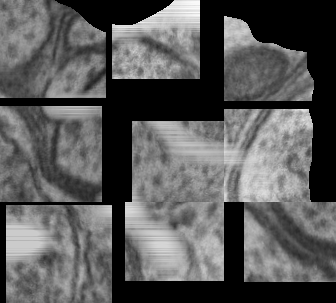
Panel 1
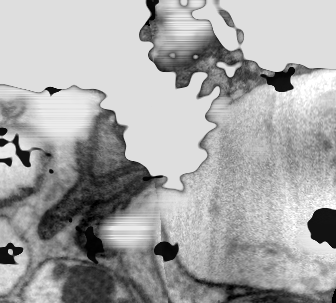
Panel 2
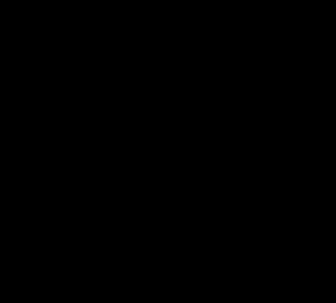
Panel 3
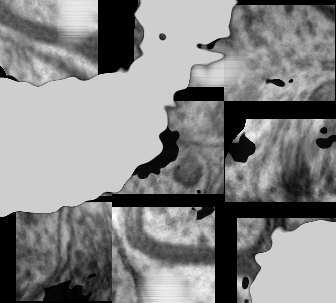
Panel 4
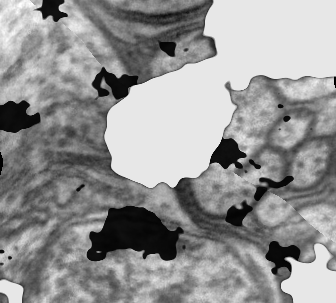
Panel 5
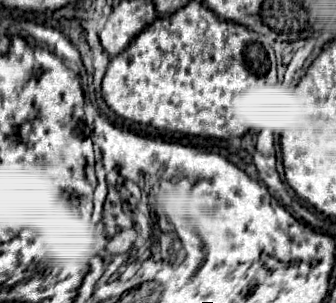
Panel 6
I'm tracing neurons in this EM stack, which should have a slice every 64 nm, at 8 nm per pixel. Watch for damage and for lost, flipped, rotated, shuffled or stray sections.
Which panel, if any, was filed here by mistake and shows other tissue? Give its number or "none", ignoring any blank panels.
2

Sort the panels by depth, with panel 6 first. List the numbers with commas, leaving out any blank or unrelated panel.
6, 5, 1, 4

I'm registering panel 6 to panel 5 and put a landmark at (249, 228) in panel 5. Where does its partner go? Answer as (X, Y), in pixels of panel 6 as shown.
(93, 57)

